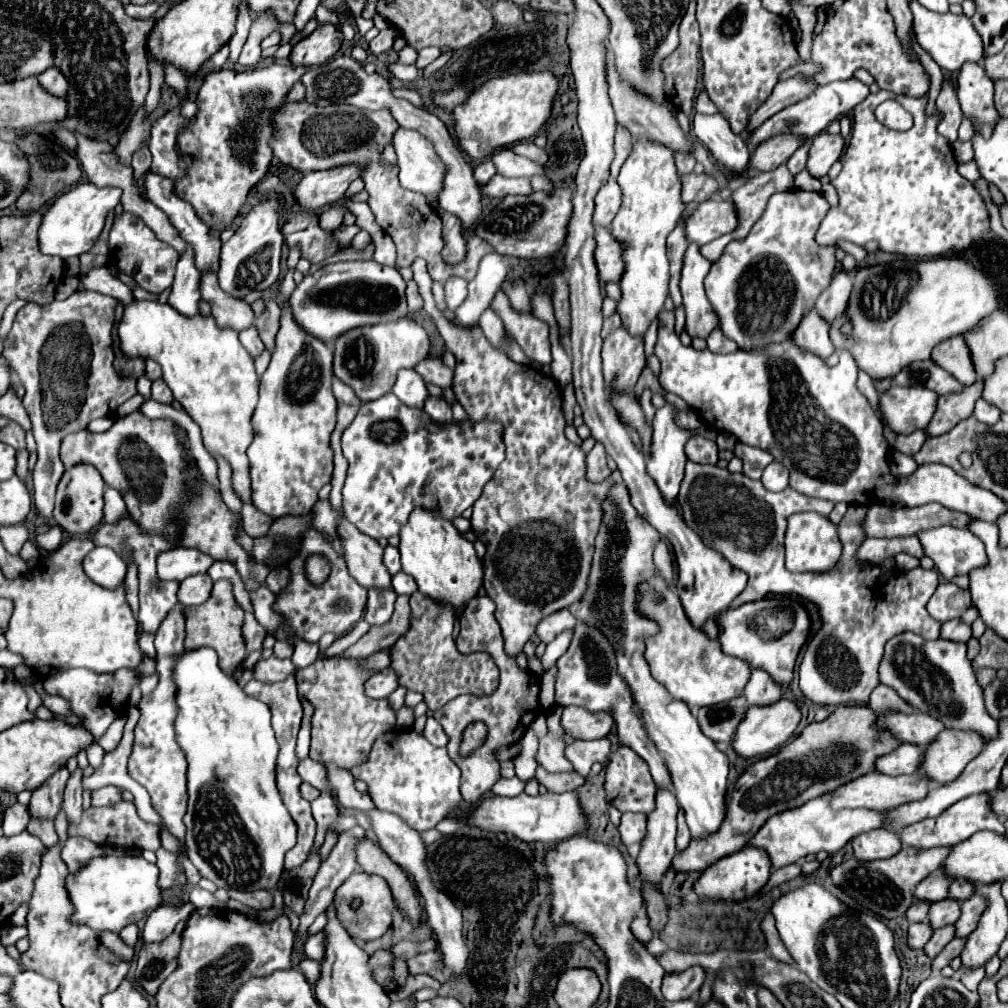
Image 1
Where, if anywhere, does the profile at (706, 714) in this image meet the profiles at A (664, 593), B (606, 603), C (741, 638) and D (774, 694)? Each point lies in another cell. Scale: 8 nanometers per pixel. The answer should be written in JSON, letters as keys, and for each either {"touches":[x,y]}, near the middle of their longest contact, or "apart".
{"A":{"touches":[719,703]},"B":{"touches":[702,731]},"C":"apart","D":{"touches":[746,698]}}

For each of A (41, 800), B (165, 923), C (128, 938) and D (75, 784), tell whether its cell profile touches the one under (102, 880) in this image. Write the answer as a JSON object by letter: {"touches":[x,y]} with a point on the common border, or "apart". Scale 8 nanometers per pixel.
{"A":"apart","B":{"touches":[155,909]},"C":{"touches":[127,925]},"D":"apart"}

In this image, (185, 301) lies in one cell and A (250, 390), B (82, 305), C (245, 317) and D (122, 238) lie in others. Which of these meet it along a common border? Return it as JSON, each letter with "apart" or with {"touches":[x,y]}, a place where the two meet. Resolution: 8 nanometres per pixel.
{"A":{"touches":[179,311]},"B":"apart","C":{"touches":[199,284]},"D":{"touches":[175,269]}}

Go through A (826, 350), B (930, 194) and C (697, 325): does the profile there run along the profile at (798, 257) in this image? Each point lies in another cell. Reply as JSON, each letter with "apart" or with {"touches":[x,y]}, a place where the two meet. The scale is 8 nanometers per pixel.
{"A":{"touches":[800,321]},"B":{"touches":[817,230]},"C":{"touches":[709,299]}}

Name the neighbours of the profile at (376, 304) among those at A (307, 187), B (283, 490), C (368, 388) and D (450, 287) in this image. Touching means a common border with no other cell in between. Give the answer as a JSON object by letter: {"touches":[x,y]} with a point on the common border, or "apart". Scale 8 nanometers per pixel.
{"A":"apart","B":{"touches":[303,330]},"C":{"touches":[368,325]},"D":"apart"}

